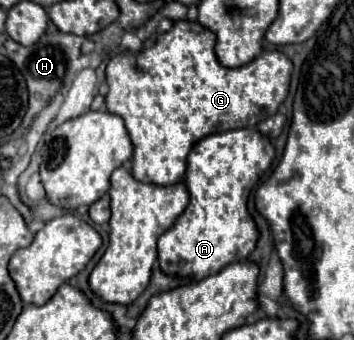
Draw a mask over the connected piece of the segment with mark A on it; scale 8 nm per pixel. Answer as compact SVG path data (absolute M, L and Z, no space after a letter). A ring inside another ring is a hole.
M232 129L204 137L194 145L186 165L190 203L176 223L158 239L162 273L200 281L230 263L242 263L254 251L258 229L248 213L248 195L270 169L274 145L256 129Z

